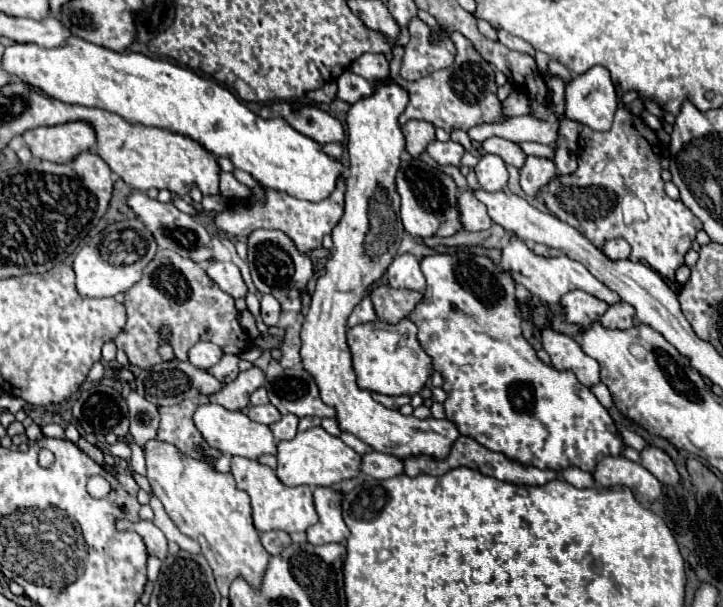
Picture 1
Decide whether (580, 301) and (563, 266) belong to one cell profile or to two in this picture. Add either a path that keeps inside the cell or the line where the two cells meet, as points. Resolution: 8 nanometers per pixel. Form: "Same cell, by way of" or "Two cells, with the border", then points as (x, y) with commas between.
Two cells, with the border (559, 307), (561, 298), (567, 292), (578, 289), (588, 292), (610, 305)

